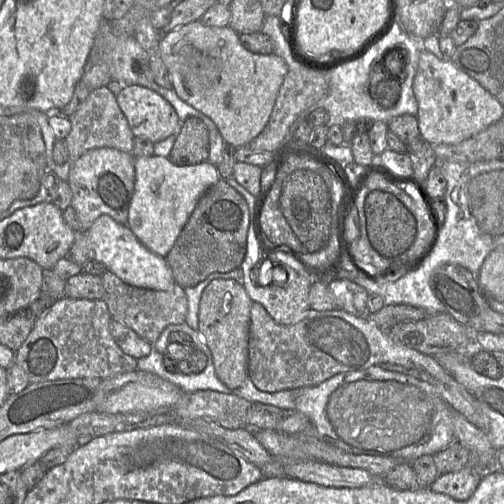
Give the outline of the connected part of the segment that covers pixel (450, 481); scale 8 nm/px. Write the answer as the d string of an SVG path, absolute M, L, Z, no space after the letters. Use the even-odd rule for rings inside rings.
M470 468L440 474L429 487L432 491L450 496L457 501L468 500L475 492L482 476Z

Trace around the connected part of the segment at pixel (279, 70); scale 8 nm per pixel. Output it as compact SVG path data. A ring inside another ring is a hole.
M200 20L162 34L159 52L177 95L211 118L226 144L235 147L247 145L263 131L289 72L282 57L247 50L230 26L207 26Z

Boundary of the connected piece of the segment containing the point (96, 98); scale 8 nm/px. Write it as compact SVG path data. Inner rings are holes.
M107 86L91 90L85 101L69 116L69 120L71 130L64 139L68 149L69 161L76 160L94 148L114 148L124 153L132 153L135 136L117 104L116 96Z

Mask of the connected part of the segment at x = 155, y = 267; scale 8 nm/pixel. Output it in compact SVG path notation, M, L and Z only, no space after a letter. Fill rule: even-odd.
M108 215L99 216L85 231L89 259L105 265L106 269L123 282L138 288L168 291L176 284L166 259L141 244L127 225L116 222Z

